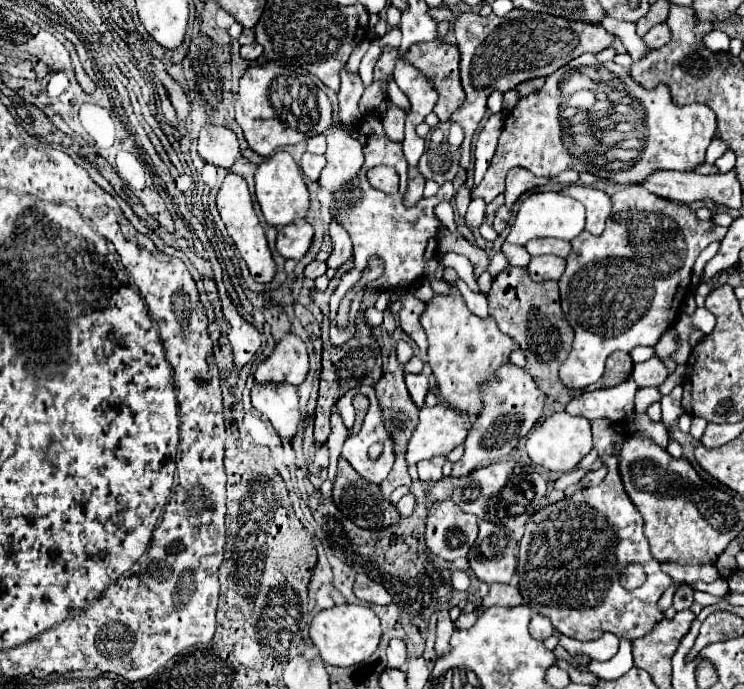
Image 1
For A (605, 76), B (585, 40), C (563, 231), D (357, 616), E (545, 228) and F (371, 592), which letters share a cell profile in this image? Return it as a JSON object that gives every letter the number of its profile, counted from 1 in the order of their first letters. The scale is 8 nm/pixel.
{"A":1,"B":2,"C":3,"D":4,"E":3,"F":5}

